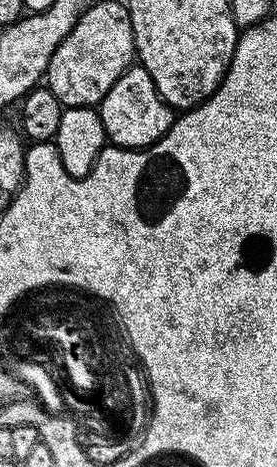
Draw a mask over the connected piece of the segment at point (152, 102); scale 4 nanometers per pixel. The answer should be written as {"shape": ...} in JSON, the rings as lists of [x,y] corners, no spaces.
{"shape":[[[140,63],[130,65],[126,73],[115,79],[115,87],[101,100],[99,112],[108,144],[118,149],[145,149],[154,145],[175,120],[174,110],[161,98],[151,75]]]}

